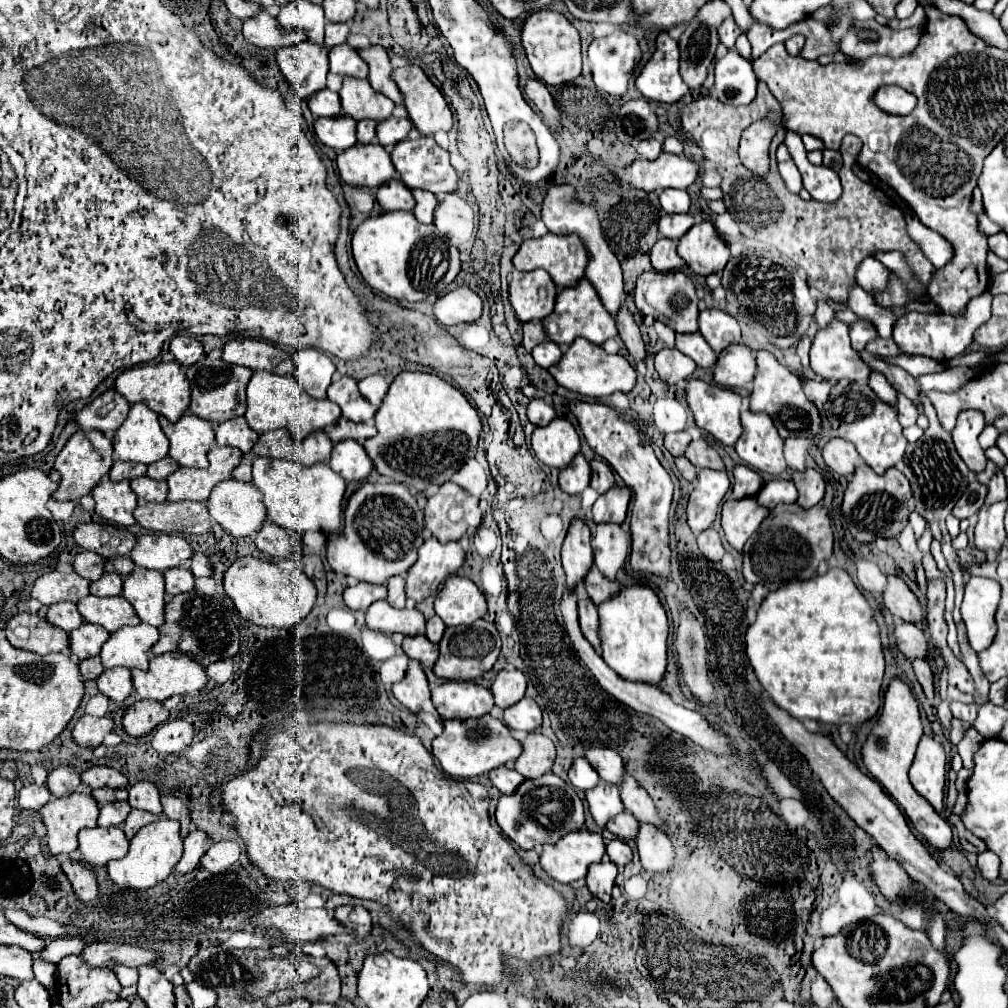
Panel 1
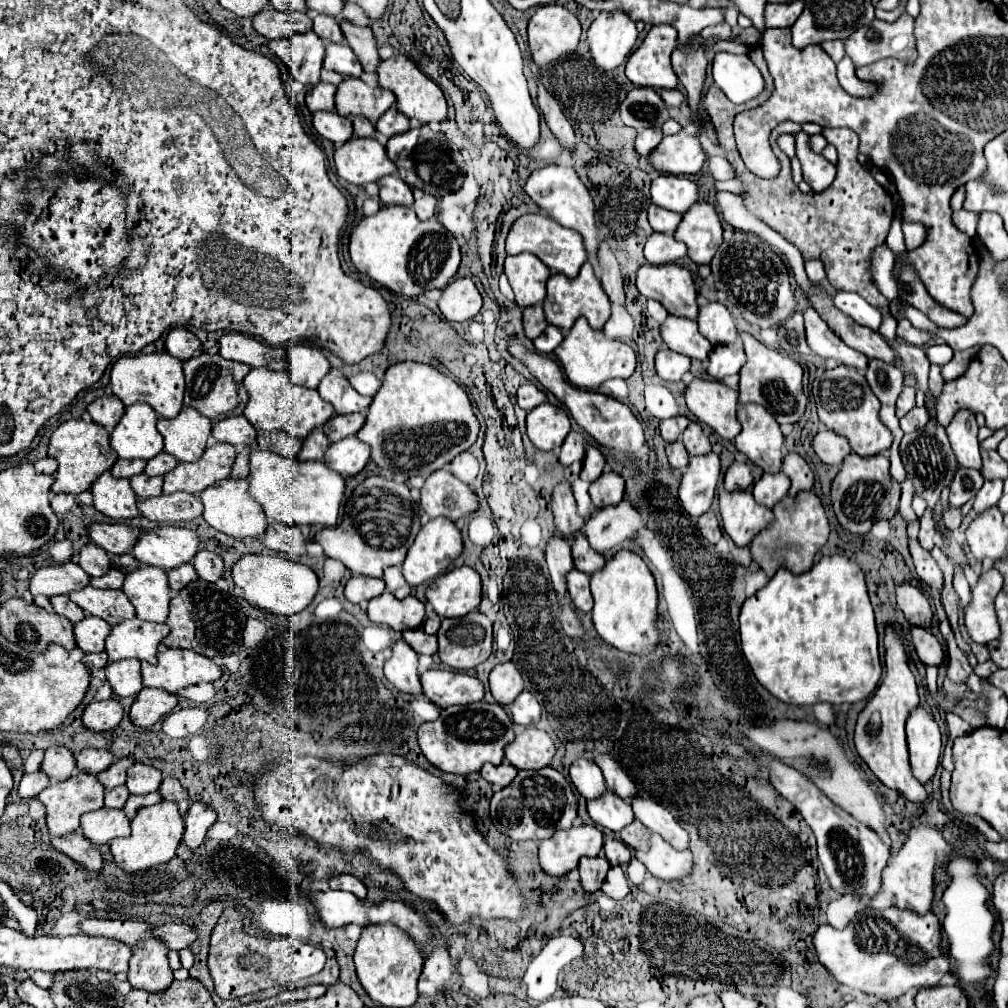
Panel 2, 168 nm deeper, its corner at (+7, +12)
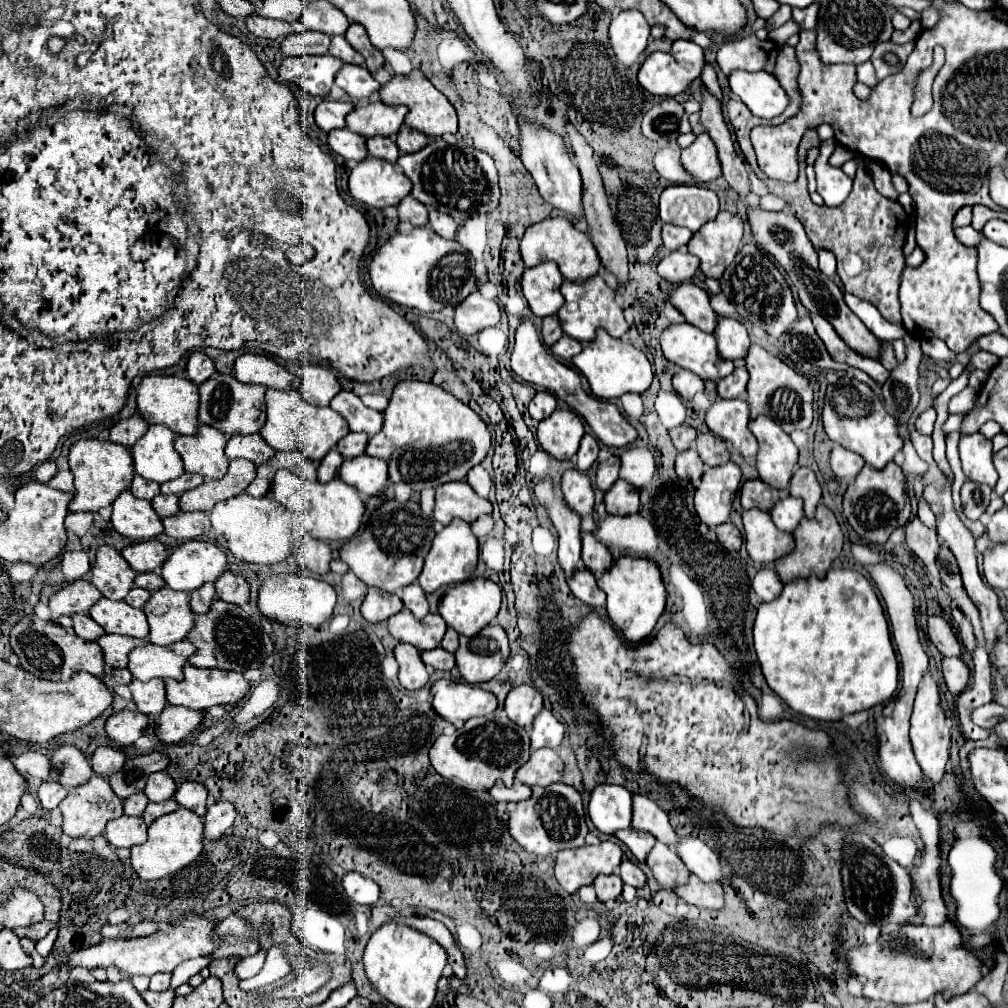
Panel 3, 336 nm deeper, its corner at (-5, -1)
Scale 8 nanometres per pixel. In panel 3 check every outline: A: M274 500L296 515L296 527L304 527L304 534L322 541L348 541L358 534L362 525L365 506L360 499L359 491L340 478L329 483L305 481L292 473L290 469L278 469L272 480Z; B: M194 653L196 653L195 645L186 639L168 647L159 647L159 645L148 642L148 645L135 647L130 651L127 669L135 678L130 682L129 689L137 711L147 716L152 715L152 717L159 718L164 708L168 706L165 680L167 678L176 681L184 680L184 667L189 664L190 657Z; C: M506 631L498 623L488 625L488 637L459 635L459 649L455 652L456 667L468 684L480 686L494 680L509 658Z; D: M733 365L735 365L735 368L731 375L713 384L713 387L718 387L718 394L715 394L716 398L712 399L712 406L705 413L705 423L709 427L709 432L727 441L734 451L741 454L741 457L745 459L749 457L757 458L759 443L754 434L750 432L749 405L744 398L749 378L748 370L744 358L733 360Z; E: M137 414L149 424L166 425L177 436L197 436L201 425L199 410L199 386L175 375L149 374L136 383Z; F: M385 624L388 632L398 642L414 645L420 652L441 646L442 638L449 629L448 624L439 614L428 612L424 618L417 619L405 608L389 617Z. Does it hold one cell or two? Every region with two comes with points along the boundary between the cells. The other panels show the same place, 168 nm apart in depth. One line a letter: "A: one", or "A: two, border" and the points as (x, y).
A: one
B: two, border (135, 677), (140, 681), (156, 677), (164, 680)
C: one
D: two, border (716, 397), (730, 398), (743, 397)
E: one
F: one

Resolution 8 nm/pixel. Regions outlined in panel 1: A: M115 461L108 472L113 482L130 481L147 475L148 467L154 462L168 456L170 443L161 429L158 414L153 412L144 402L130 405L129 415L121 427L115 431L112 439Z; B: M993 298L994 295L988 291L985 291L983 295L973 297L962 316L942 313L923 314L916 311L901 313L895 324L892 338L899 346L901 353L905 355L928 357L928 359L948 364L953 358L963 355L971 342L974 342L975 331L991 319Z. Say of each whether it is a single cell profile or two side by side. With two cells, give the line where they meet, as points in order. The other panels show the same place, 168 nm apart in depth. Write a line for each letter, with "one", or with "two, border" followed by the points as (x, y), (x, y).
A: two, border (115, 460), (140, 462), (147, 467)
B: one

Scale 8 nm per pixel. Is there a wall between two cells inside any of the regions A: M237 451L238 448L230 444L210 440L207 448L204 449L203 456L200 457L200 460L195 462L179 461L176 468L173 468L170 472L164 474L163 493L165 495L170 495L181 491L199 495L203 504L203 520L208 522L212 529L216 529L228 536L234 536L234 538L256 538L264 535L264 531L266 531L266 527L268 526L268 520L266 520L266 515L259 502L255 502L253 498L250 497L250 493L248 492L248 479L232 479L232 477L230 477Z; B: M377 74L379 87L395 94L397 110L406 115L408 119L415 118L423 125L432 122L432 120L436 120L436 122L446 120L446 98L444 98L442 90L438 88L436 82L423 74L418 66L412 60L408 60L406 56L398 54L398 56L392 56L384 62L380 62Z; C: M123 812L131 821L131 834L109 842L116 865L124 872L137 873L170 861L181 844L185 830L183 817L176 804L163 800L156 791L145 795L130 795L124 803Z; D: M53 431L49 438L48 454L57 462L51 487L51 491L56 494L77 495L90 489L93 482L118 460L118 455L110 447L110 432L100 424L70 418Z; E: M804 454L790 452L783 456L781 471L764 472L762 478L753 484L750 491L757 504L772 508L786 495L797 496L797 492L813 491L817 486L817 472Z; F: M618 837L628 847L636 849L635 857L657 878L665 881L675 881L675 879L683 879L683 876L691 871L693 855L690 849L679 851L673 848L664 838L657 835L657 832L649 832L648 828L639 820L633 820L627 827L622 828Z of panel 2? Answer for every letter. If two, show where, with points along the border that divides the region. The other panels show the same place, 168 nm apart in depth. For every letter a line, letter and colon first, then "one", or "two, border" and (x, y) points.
A: two, border (229, 477), (208, 485), (199, 494)
B: one
C: two, border (163, 801), (142, 807), (133, 816), (132, 820)
D: one
E: two, border (780, 471), (790, 481), (789, 494)
F: two, border (650, 832), (648, 834), (648, 846), (636, 849)

